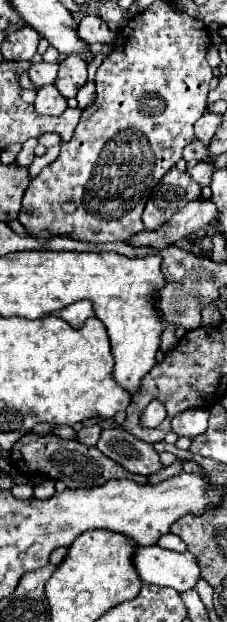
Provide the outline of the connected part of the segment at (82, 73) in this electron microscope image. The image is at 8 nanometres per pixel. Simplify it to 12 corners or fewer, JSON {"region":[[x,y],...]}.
{"region":[[79,55],[59,65],[55,87],[69,99],[87,83],[87,63]]}

